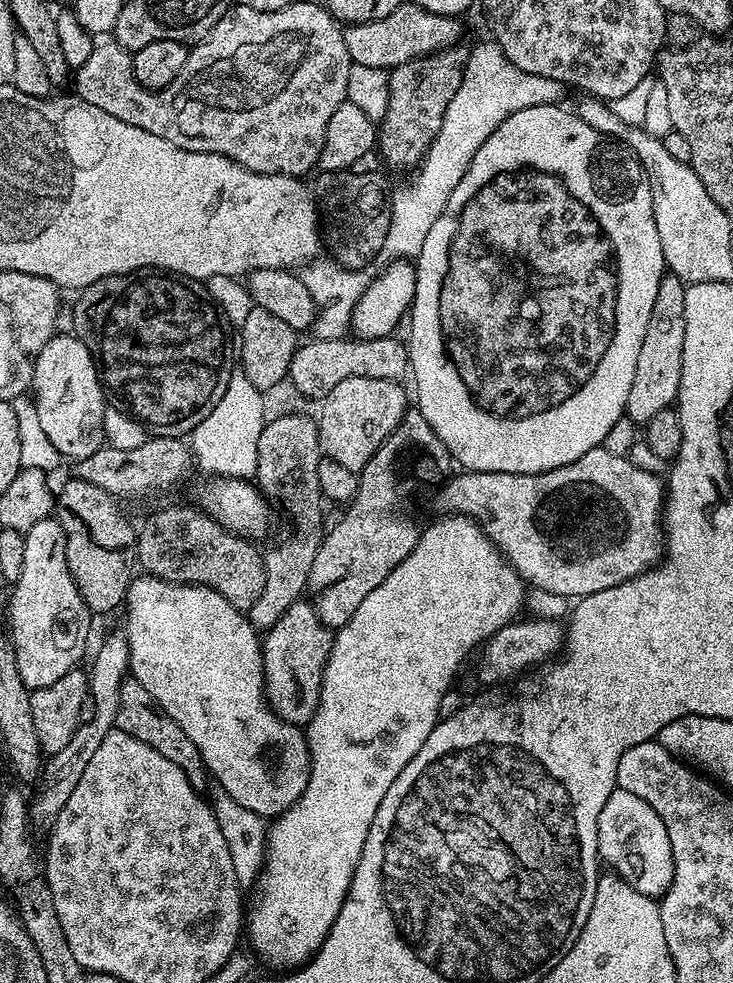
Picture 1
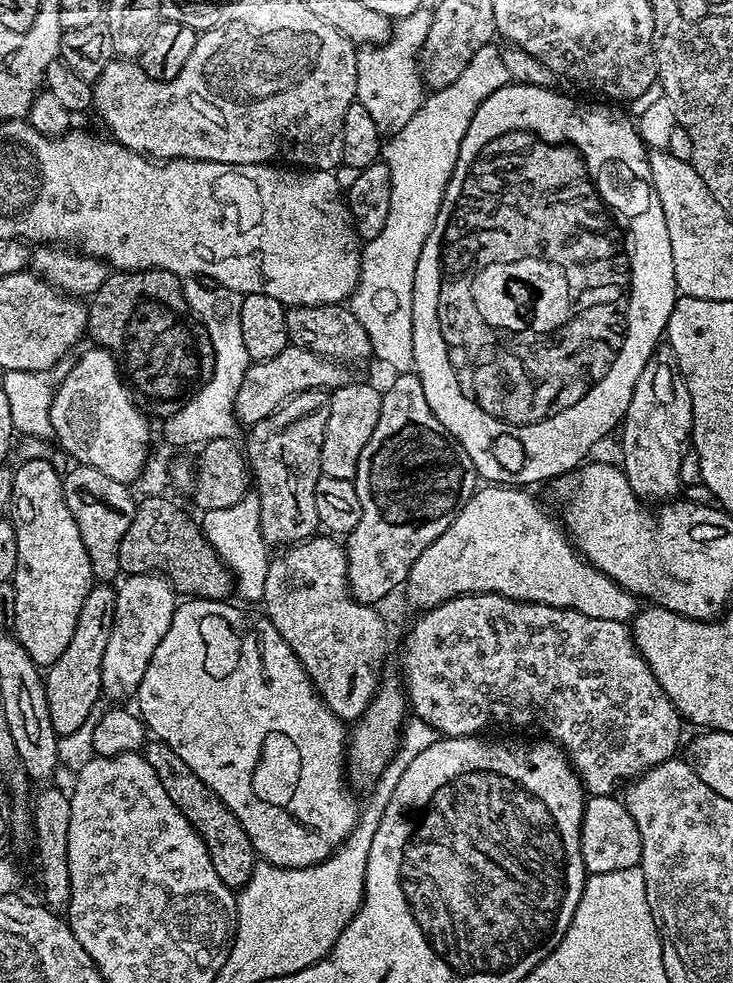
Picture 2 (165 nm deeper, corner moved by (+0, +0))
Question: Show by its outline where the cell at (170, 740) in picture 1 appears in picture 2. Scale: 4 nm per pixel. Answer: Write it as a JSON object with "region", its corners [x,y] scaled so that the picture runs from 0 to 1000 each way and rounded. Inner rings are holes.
{"region":[[[211,751],[203,754],[203,757],[194,761],[194,768],[199,775],[205,775],[205,779],[210,779],[210,787],[216,787],[216,796],[221,796],[226,808],[232,808],[232,816],[237,816],[237,820],[248,824],[259,840],[265,840],[265,844],[276,852],[286,869],[286,877],[292,877],[297,893],[303,893],[303,897],[308,897],[311,903],[318,905],[332,903],[341,893],[344,884],[352,878],[352,872],[336,844],[330,844],[330,836],[319,832],[308,816],[303,816],[303,812],[297,812],[292,804],[286,804],[286,800],[281,800],[281,796],[276,796],[276,791],[270,791],[270,787],[265,787],[265,783],[254,779],[254,775],[248,775],[248,771],[243,771],[243,767],[237,767],[237,763],[226,759],[226,755]]]}

